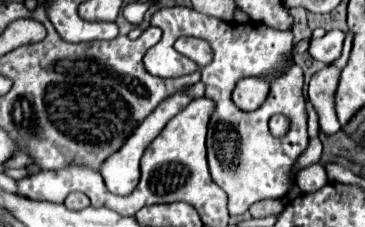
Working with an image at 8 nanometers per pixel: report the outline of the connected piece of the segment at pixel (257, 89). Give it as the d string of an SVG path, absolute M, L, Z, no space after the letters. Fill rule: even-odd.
M276 72L276 76L272 76L272 80L264 80L262 76L256 76L256 78L244 78L240 80L240 84L236 84L234 88L234 94L232 94L232 100L238 108L246 110L246 112L252 112L256 108L260 108L260 104L266 100L264 94L270 92L270 86L272 82L278 78L280 72Z

